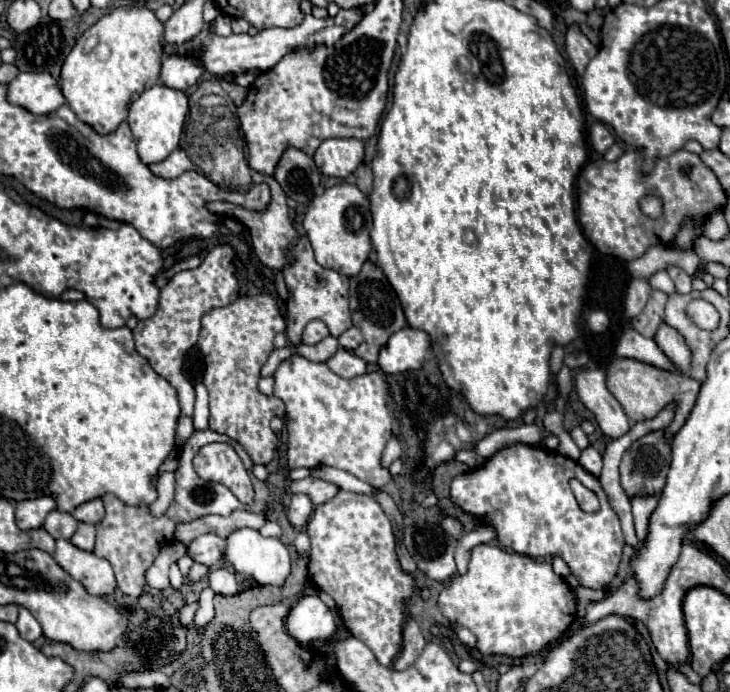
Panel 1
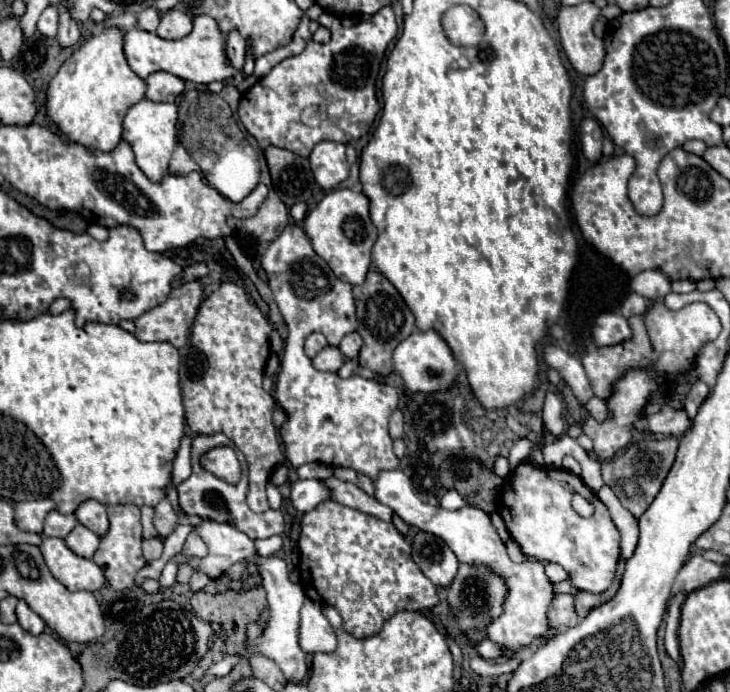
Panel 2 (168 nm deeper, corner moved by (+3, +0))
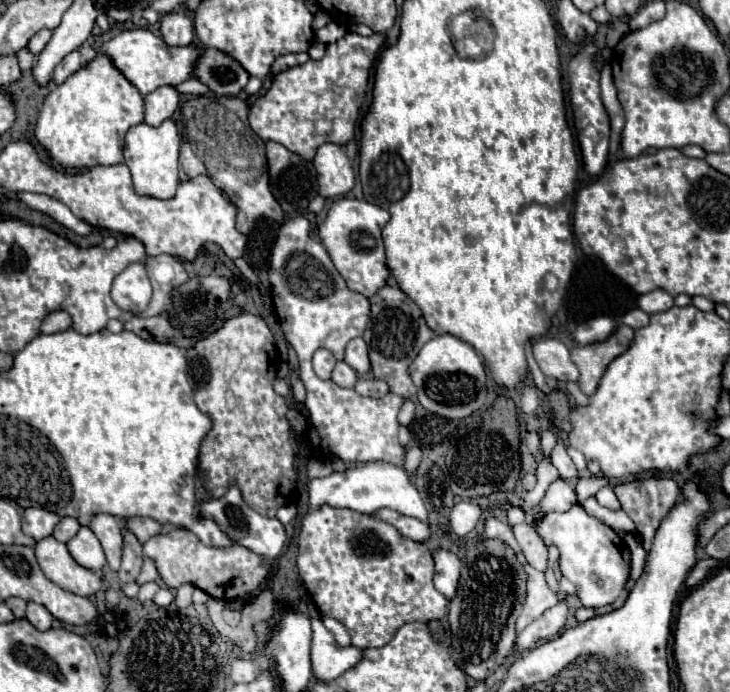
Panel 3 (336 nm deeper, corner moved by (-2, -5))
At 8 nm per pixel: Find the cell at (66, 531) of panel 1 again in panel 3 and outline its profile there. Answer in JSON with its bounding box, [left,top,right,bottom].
[52,517,80,543]

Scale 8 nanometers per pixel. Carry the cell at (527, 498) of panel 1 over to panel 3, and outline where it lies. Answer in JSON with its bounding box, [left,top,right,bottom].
[538,505,630,607]

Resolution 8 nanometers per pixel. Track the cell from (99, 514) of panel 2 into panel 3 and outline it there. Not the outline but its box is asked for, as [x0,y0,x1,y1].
[90,515,124,573]

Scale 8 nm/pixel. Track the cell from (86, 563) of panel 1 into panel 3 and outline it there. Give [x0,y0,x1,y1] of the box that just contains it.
[34,537,100,597]

